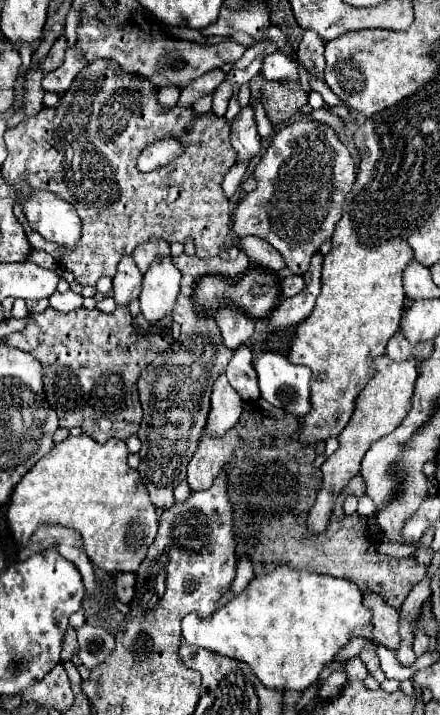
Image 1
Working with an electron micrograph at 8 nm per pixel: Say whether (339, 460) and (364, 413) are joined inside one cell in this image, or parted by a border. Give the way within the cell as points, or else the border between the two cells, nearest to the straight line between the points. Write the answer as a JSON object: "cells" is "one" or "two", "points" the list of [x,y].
{"cells":"one","points":[[362,439]]}

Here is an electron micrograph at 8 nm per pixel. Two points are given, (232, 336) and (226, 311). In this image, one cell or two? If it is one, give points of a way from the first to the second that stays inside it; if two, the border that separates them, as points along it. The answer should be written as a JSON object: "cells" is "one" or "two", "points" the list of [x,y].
{"cells":"one","points":[[226,325]]}

